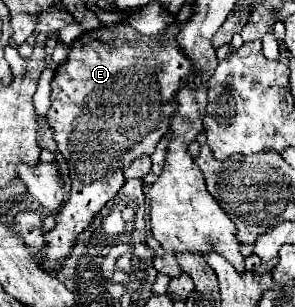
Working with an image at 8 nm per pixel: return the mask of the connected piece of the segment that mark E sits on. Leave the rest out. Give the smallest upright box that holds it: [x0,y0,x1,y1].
[38,24,190,272]

